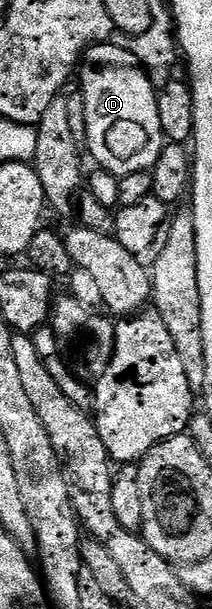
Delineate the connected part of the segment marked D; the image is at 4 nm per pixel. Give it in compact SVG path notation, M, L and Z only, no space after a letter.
M105 43L103 45L94 45L91 49L85 52L82 61L83 64L79 66L78 78L80 77L80 85L78 85L79 92L84 94L84 102L86 103L86 149L92 152L92 157L96 160L95 164L106 170L108 173L113 173L114 176L121 178L126 175L134 175L138 171L150 171L158 163L158 157L162 155L166 138L162 131L162 119L158 119L158 99L156 98L158 89L152 84L151 76L138 64L136 56L129 53L123 44Z

